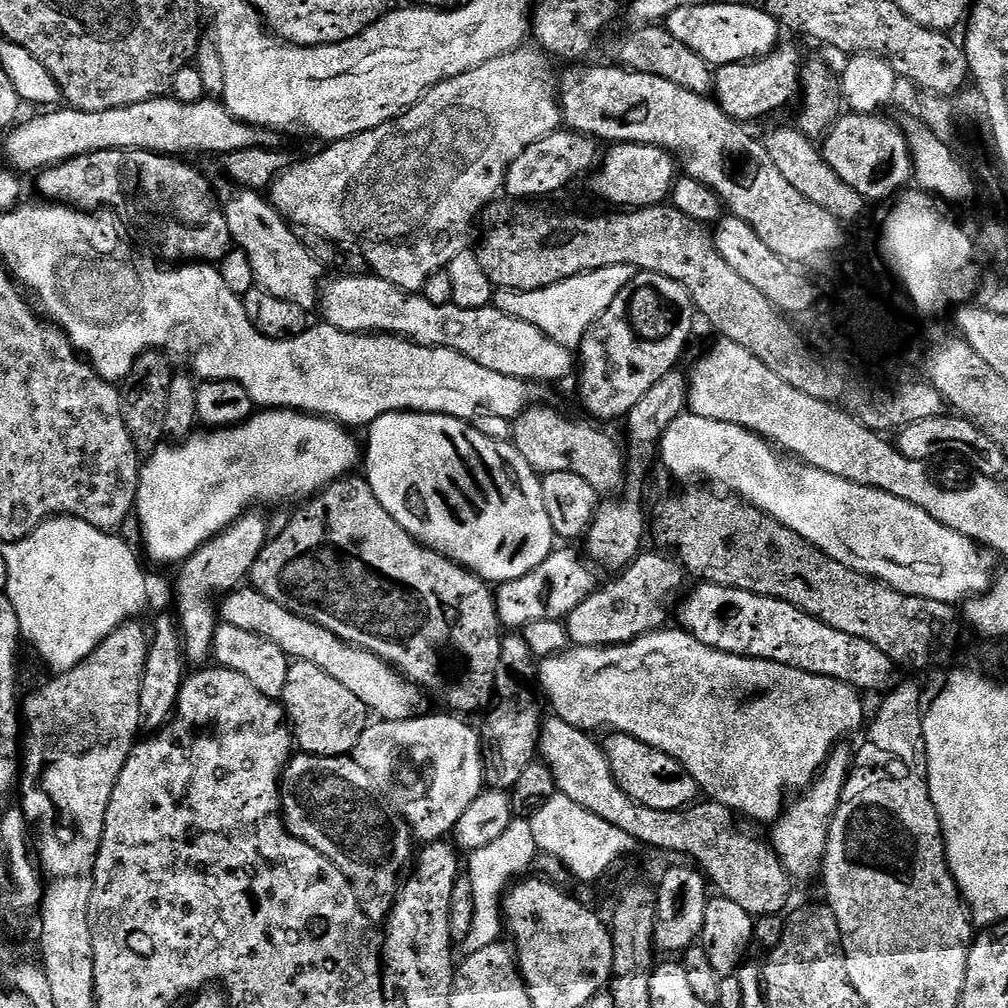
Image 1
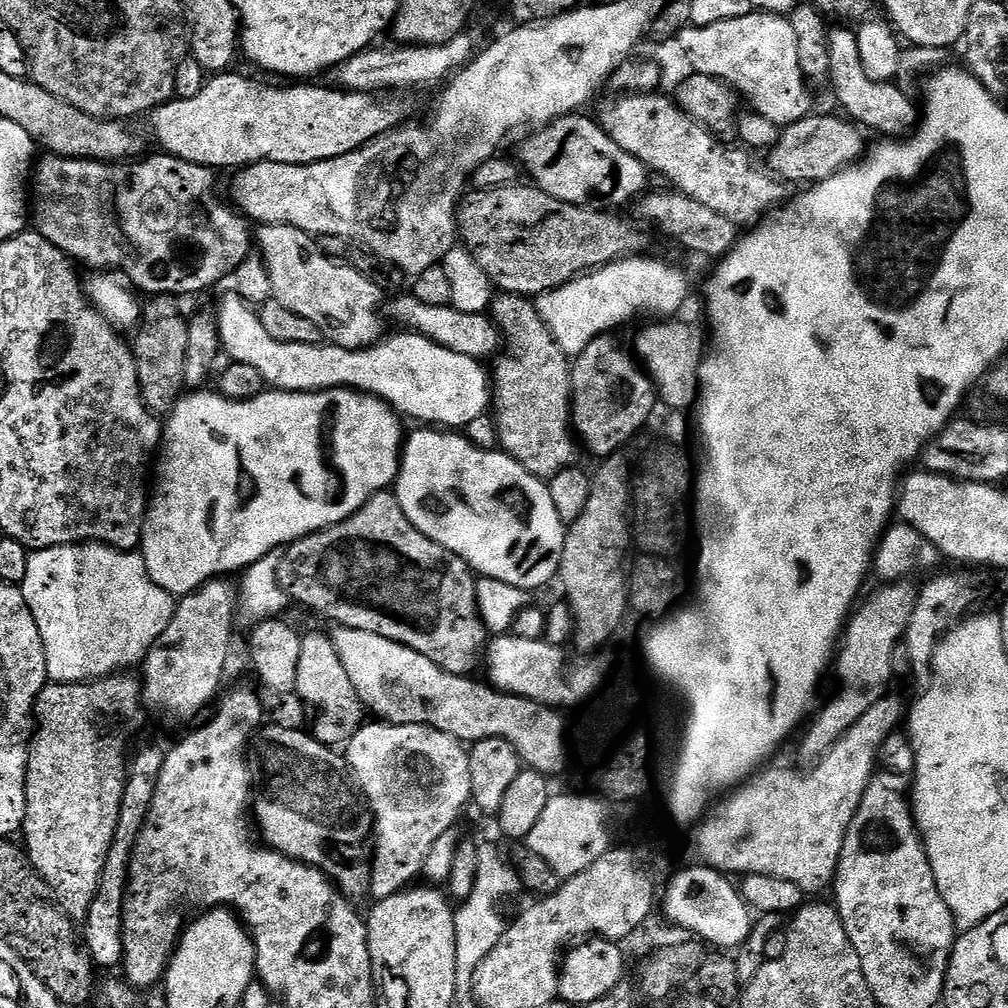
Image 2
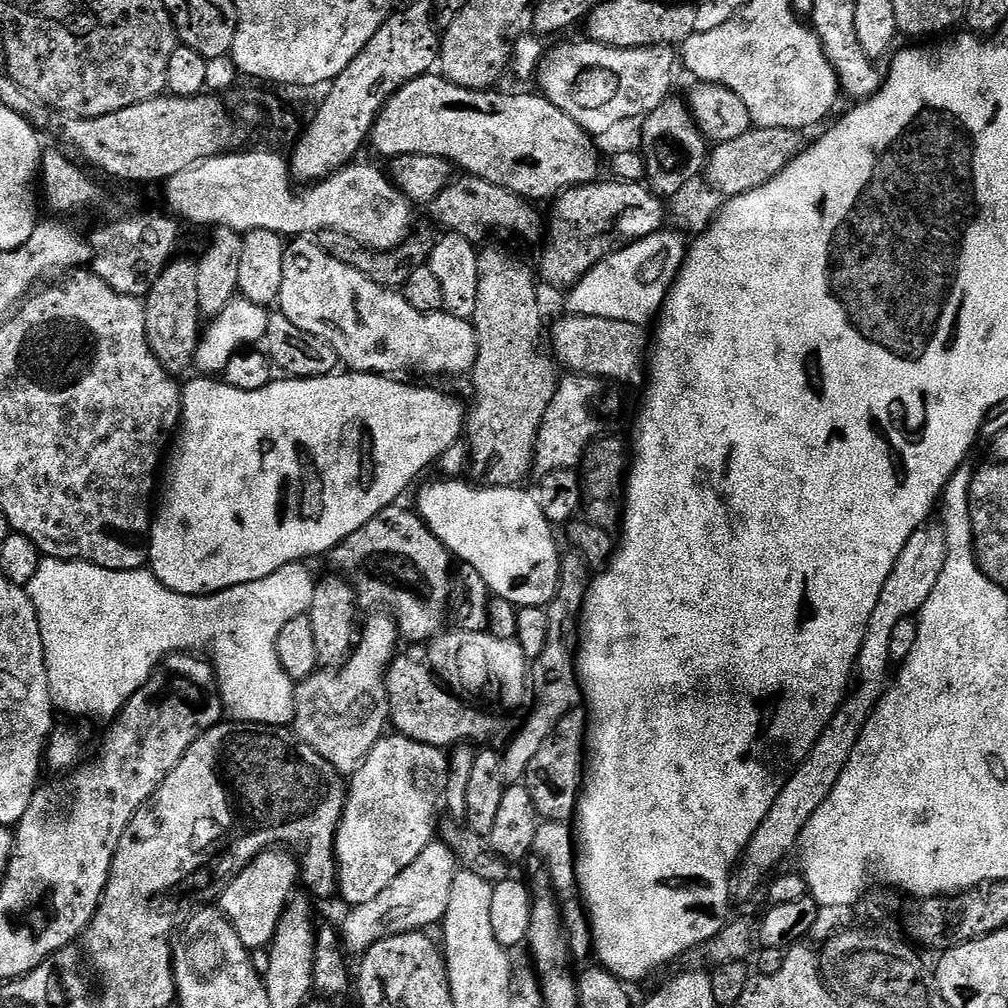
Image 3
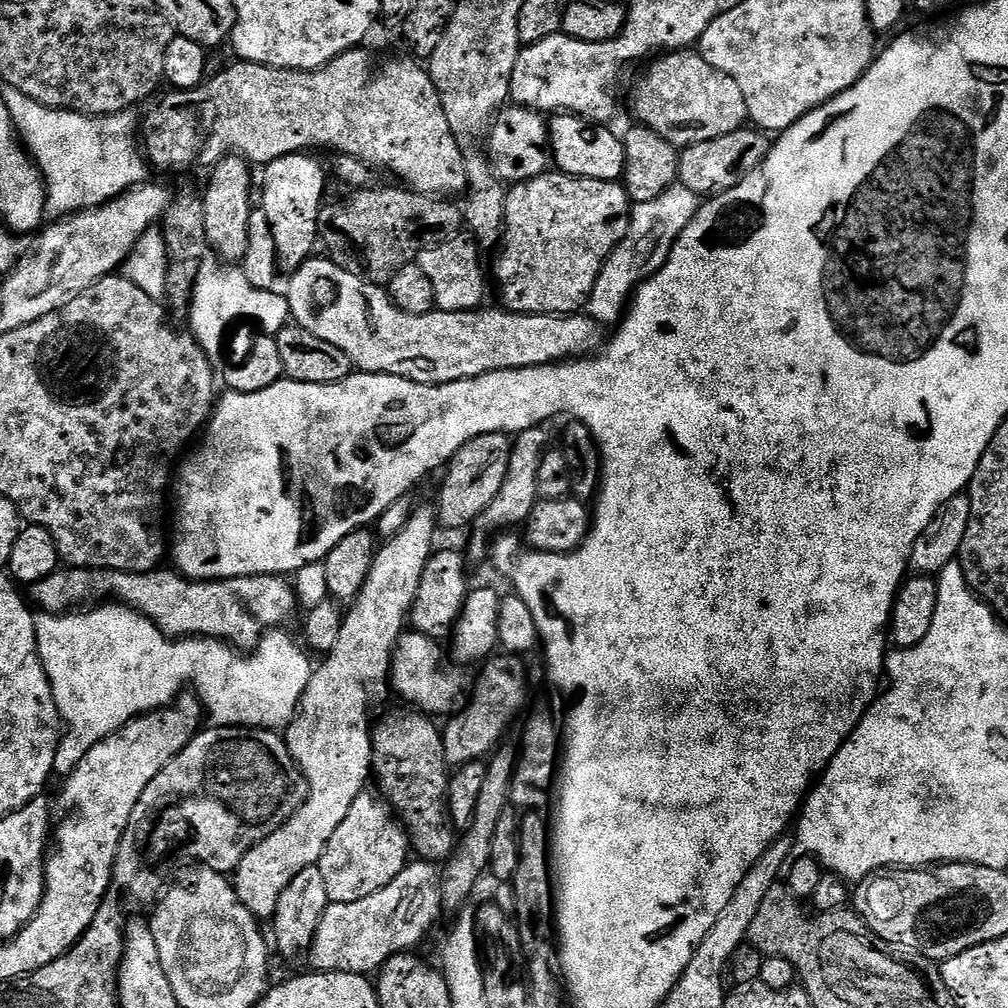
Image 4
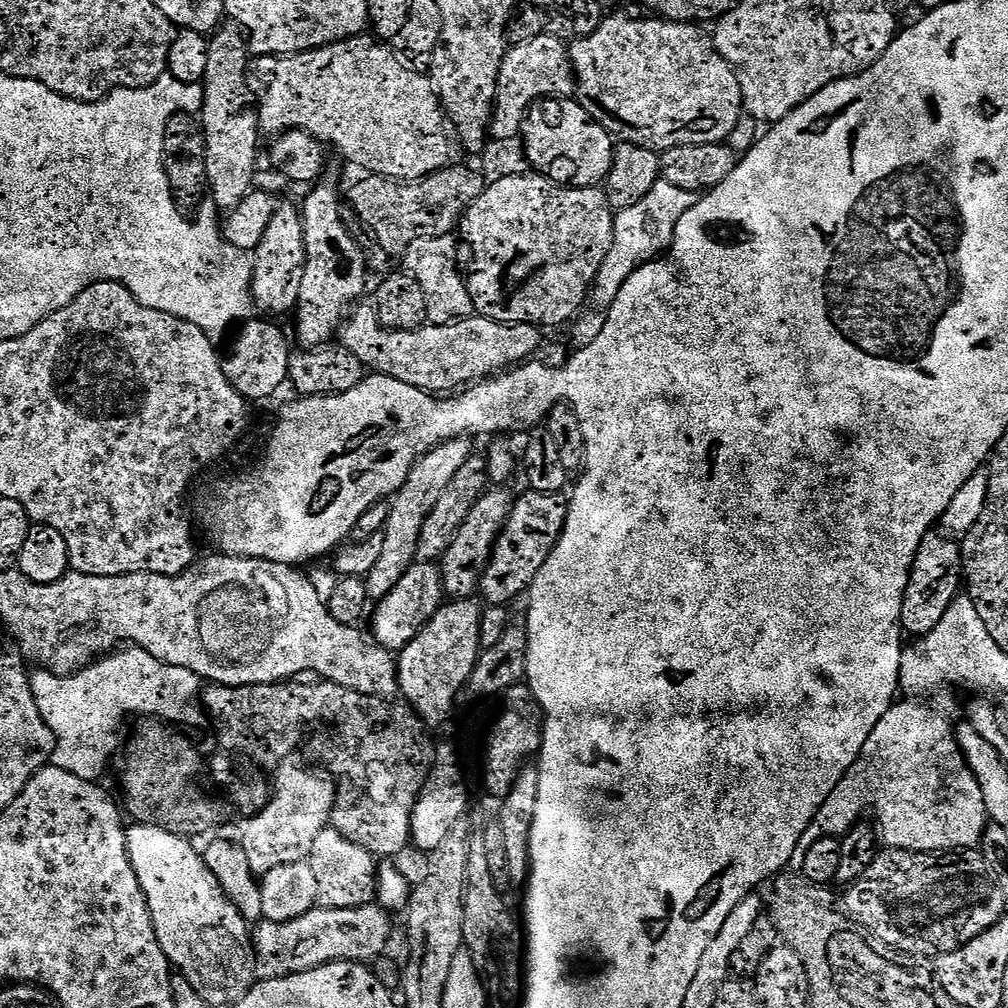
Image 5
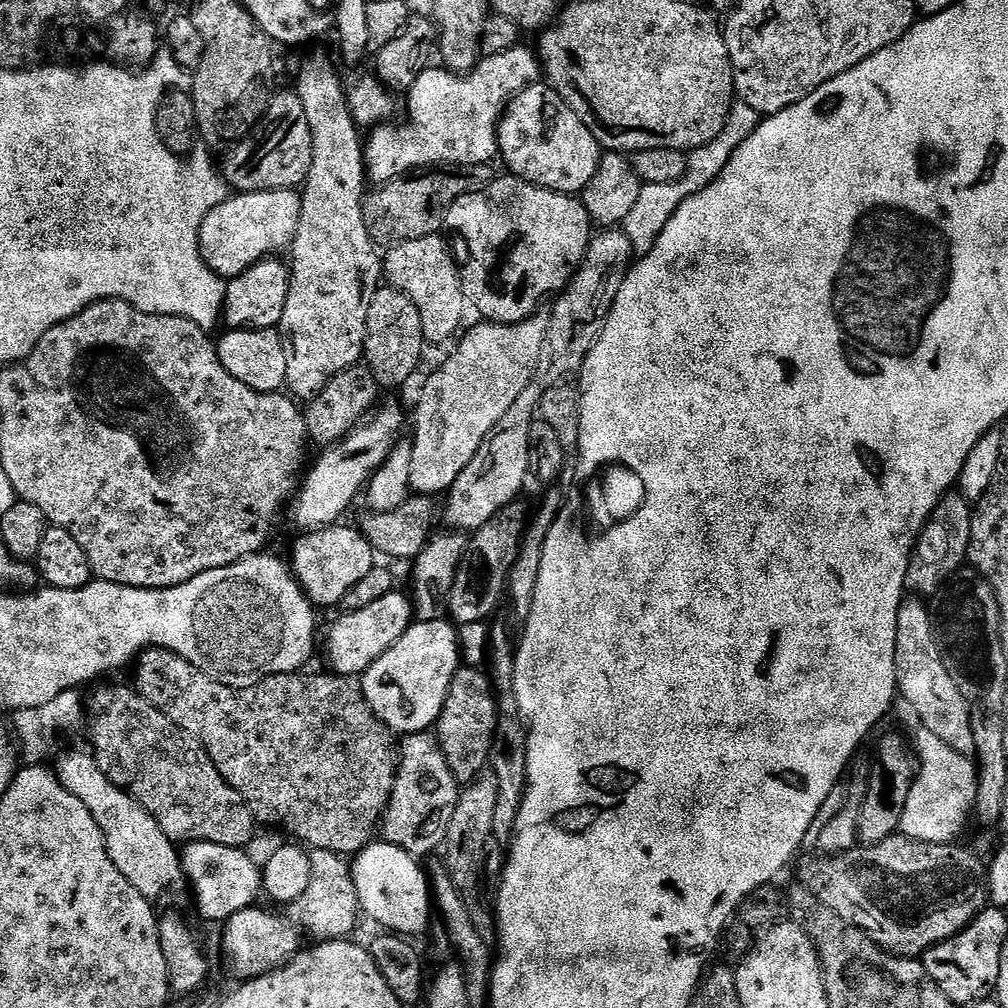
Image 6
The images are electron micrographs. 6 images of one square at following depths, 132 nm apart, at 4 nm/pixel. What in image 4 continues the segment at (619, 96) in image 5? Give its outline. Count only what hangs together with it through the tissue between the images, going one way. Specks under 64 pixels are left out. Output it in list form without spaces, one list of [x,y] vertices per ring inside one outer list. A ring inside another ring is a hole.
[[[672,50],[657,55],[648,66],[648,73],[632,92],[632,112],[637,125],[654,130],[654,134],[680,150],[689,144],[722,138],[722,134],[734,134],[734,130],[745,127],[746,98],[742,98],[738,82],[707,64],[699,51]]]

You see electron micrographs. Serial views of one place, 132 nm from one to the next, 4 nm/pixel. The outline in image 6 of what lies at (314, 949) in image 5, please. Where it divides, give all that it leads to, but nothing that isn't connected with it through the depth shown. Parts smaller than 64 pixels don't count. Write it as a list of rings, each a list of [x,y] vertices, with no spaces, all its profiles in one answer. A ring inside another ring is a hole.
[[[260,906],[242,909],[222,924],[224,929],[224,964],[236,982],[257,980],[276,971],[301,951],[302,936],[287,919],[263,912]]]

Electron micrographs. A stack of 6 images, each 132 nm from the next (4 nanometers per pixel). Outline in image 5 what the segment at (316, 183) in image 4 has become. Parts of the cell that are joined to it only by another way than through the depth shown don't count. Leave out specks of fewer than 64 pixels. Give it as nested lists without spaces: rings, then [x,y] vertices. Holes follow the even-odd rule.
[[[277,203],[270,226],[266,226],[266,234],[262,234],[262,242],[251,257],[252,303],[257,313],[280,318],[276,316],[283,312],[291,313],[295,309],[305,260],[304,217],[301,209],[297,205],[295,208],[292,204]]]

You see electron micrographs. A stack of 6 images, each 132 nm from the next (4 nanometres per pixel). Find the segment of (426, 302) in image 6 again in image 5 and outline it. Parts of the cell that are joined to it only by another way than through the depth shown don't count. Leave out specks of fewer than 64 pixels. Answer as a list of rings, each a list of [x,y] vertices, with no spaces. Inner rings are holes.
[[[455,235],[435,236],[434,238],[418,238],[418,242],[410,242],[403,252],[403,271],[409,272],[422,286],[422,294],[426,294],[426,314],[429,324],[453,324],[473,315],[472,299],[468,289],[465,273],[460,272],[460,252],[456,249],[458,240]]]

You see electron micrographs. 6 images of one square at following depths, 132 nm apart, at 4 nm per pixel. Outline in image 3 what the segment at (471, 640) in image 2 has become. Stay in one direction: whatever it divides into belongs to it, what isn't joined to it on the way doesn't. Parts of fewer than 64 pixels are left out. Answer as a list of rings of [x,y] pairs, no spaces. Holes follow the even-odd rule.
[[[395,504],[380,511],[374,518],[370,518],[370,522],[366,522],[366,526],[362,526],[362,530],[350,534],[350,538],[333,548],[330,559],[336,567],[333,569],[355,590],[357,605],[361,609],[372,608],[368,610],[383,610],[391,614],[405,641],[408,639],[431,642],[445,631],[444,619],[447,618],[448,612],[450,616],[450,601],[454,596],[454,557],[413,509],[411,512],[410,509],[402,507],[402,504]]]

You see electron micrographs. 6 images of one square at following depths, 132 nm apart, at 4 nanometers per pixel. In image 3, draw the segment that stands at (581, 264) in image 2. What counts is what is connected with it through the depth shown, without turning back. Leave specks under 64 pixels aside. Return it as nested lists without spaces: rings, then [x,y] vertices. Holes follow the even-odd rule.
[[[467,174],[457,175],[430,205],[430,211],[436,215],[437,222],[444,227],[444,230],[471,240],[477,246],[483,245],[485,243],[483,240],[495,232],[505,232],[508,236],[521,236],[524,240],[536,240],[539,236],[541,239],[542,220],[540,224],[536,208],[535,203],[502,186],[494,186],[494,182],[486,182],[482,178]]]

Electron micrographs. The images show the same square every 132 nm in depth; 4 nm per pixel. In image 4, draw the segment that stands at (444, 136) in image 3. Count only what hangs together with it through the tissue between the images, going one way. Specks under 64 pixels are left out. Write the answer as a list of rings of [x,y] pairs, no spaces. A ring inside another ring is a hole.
[[[505,106],[496,113],[487,129],[488,148],[486,155],[497,178],[505,185],[521,184],[541,176],[550,168],[550,145],[548,142],[548,120],[530,108]]]

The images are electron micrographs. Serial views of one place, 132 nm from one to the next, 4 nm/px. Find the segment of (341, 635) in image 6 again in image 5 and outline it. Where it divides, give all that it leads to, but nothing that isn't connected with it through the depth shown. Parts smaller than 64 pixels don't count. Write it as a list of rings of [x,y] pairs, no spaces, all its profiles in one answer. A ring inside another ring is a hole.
[[[414,562],[408,567],[406,575],[398,578],[398,584],[381,600],[375,601],[370,612],[373,632],[371,635],[383,648],[398,654],[422,631],[426,622],[434,618],[434,614],[445,600],[439,567],[432,562]]]

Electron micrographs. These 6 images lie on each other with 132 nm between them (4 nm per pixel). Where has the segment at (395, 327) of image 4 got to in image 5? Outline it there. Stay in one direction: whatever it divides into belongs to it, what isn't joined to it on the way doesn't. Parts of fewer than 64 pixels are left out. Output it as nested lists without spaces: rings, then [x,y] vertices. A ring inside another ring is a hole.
[[[371,303],[363,304],[345,319],[338,333],[339,343],[346,350],[350,350],[350,354],[354,354],[354,358],[358,358],[358,362],[362,362],[365,369],[382,376],[398,378],[398,382],[406,382],[423,392],[448,394],[453,390],[463,389],[473,382],[491,378],[513,366],[531,361],[535,357],[532,355],[540,348],[542,332],[535,324],[503,324],[473,314],[462,320],[455,320],[453,324],[427,323],[423,328],[415,328],[413,332],[394,332],[380,325],[380,319],[376,317],[375,307]]]

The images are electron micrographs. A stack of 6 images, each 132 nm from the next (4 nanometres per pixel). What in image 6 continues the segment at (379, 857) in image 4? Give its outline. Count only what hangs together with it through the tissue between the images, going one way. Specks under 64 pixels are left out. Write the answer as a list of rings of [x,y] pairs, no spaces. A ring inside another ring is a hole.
[[[315,850],[312,857],[312,877],[310,886],[306,886],[302,898],[287,905],[286,919],[293,928],[305,937],[313,936],[313,941],[342,940],[351,937],[356,923],[362,920],[360,899],[352,881],[352,870],[345,857],[330,850]]]

